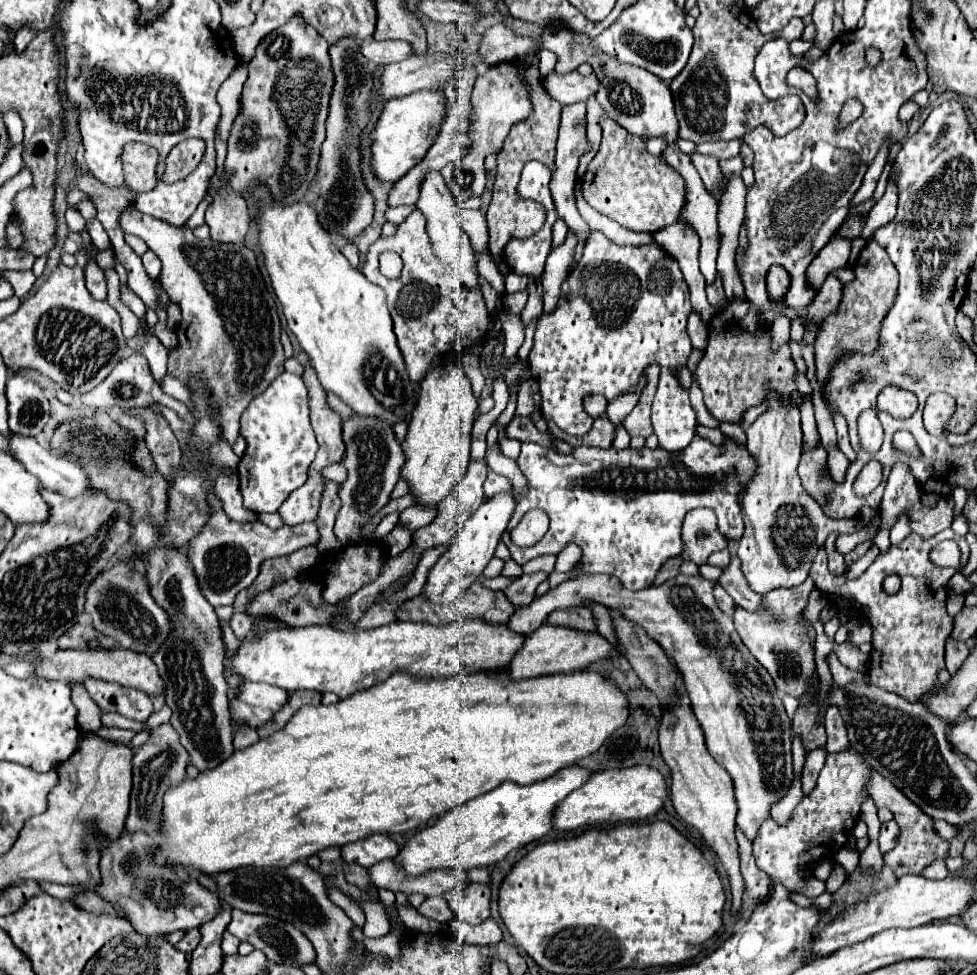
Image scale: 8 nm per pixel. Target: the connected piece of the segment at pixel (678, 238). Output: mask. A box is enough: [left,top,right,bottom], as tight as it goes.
[653,221,715,323]

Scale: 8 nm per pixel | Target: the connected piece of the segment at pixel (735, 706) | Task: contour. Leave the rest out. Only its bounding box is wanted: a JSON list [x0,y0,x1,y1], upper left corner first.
[507,573,793,841]

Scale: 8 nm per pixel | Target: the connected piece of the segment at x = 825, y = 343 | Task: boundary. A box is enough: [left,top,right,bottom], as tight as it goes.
[814,241,899,385]

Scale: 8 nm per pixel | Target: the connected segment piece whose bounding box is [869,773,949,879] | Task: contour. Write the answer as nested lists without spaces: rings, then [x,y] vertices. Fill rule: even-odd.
[[[877,773],[877,777],[873,777],[873,785],[869,785],[869,793],[871,799],[875,801],[877,807],[887,807],[893,811],[897,825],[901,827],[901,837],[895,849],[883,853],[885,863],[891,867],[891,871],[895,873],[895,877],[903,877],[907,873],[921,873],[927,865],[931,865],[937,859],[947,859],[949,857],[949,841],[941,839],[933,827],[933,817],[925,815],[913,801],[909,801],[889,779],[881,777]]]

